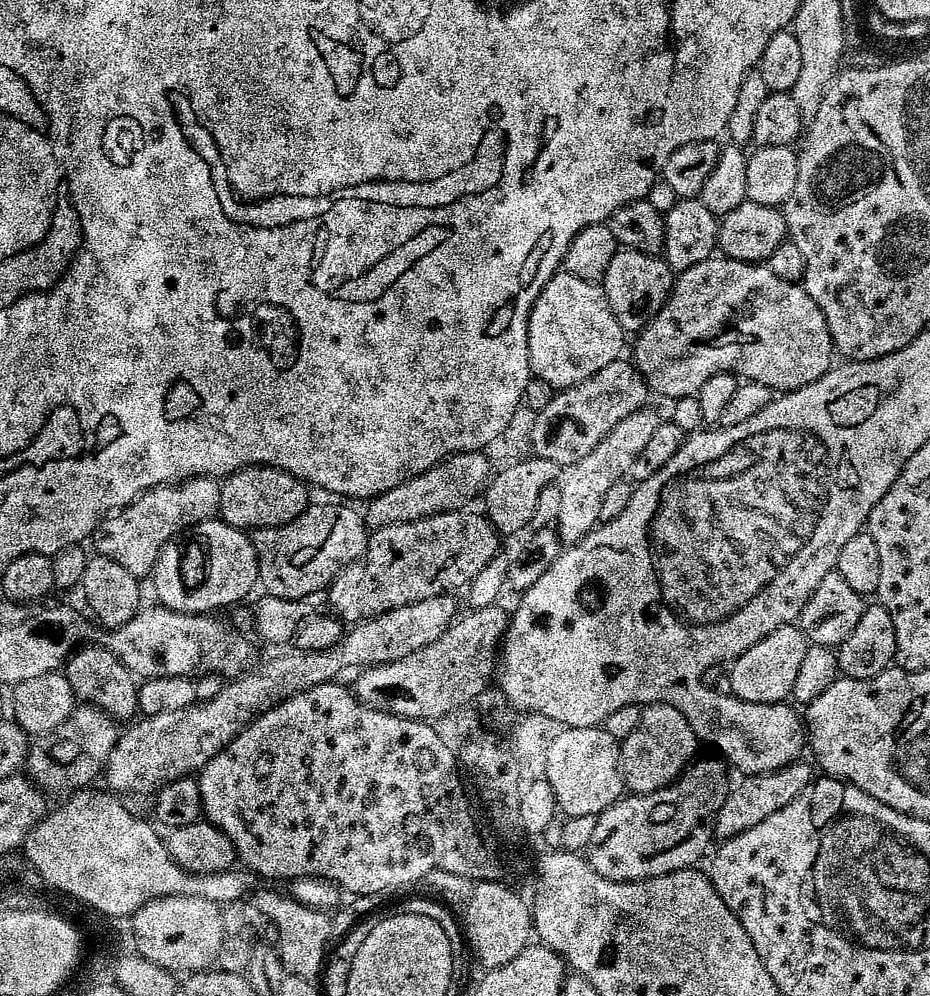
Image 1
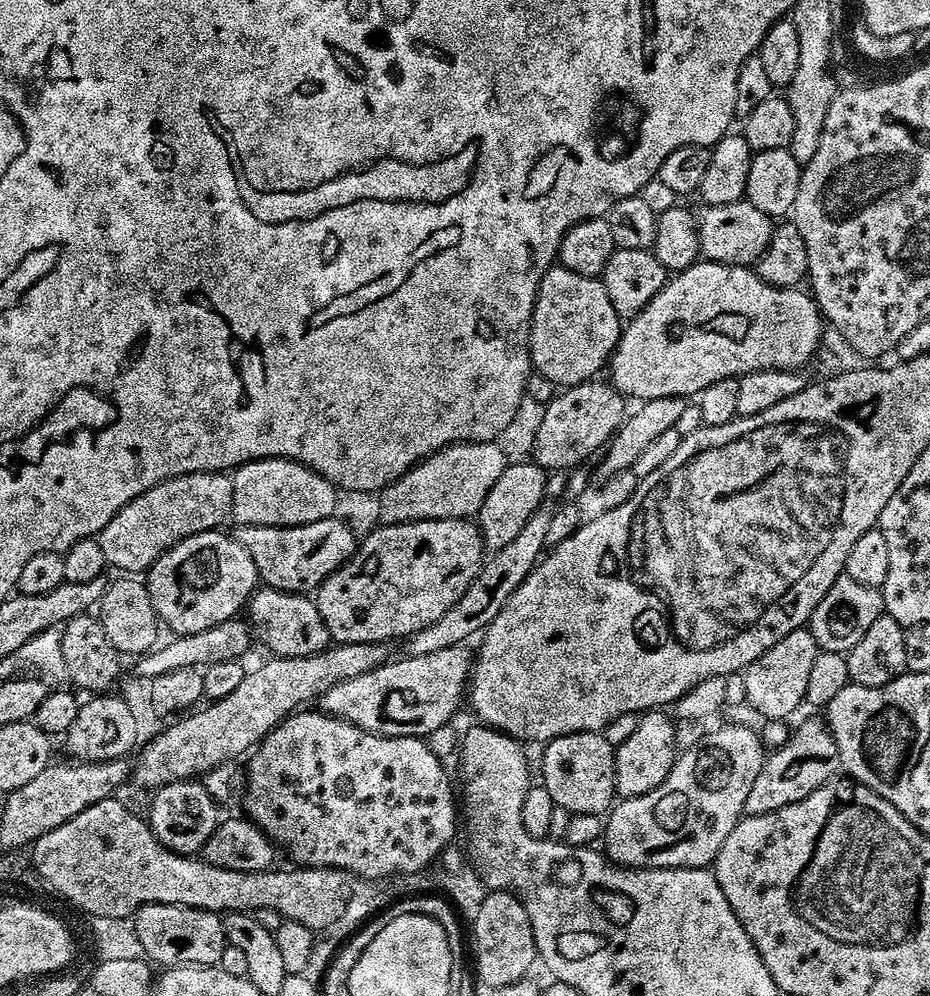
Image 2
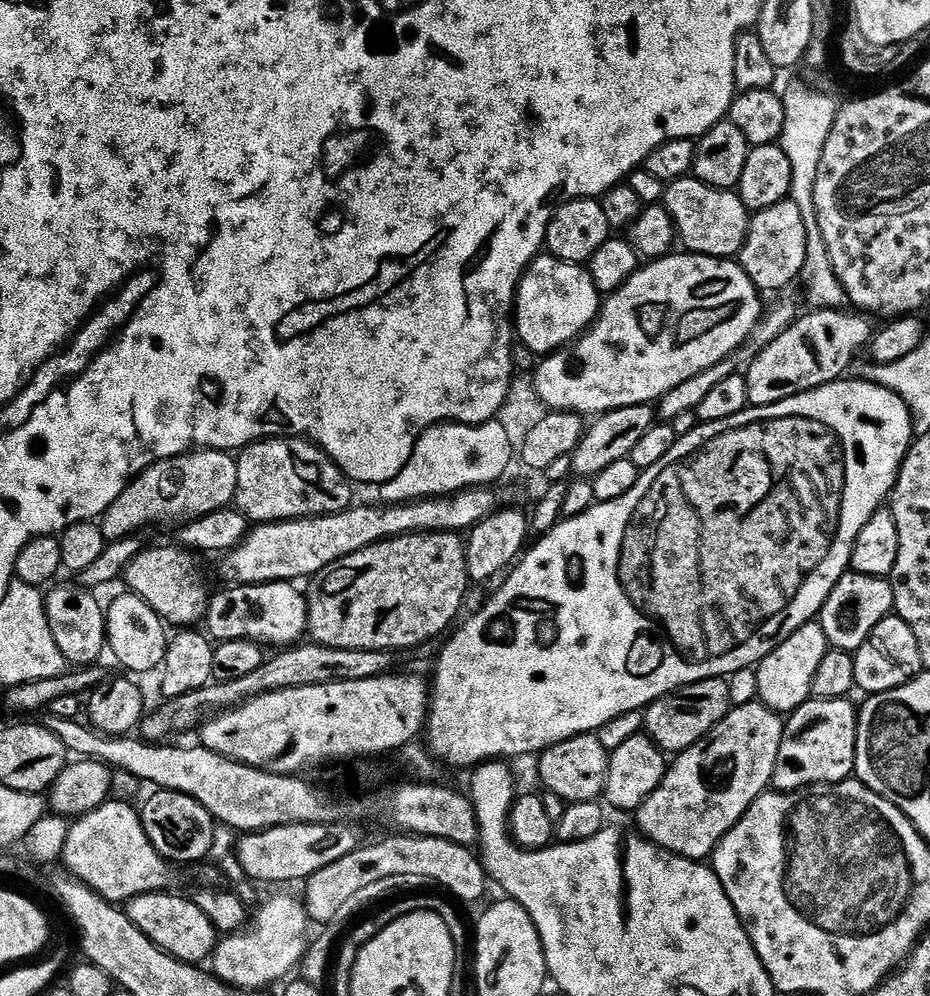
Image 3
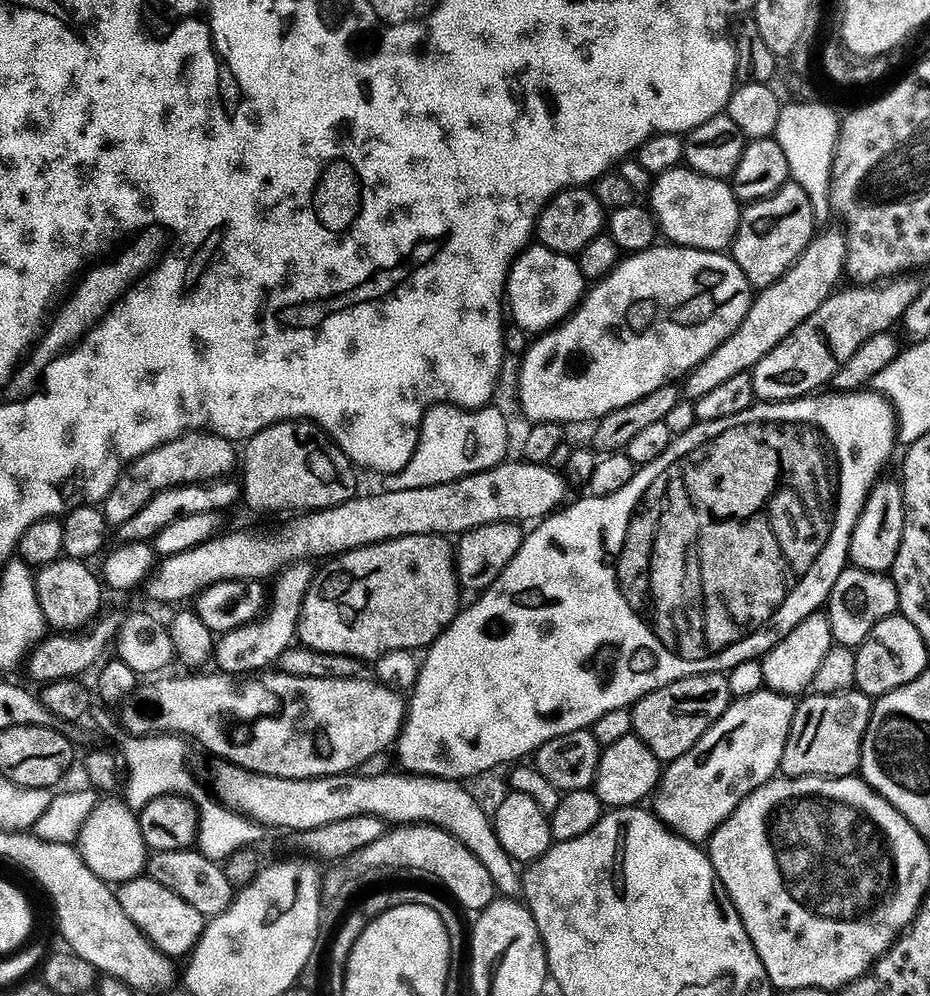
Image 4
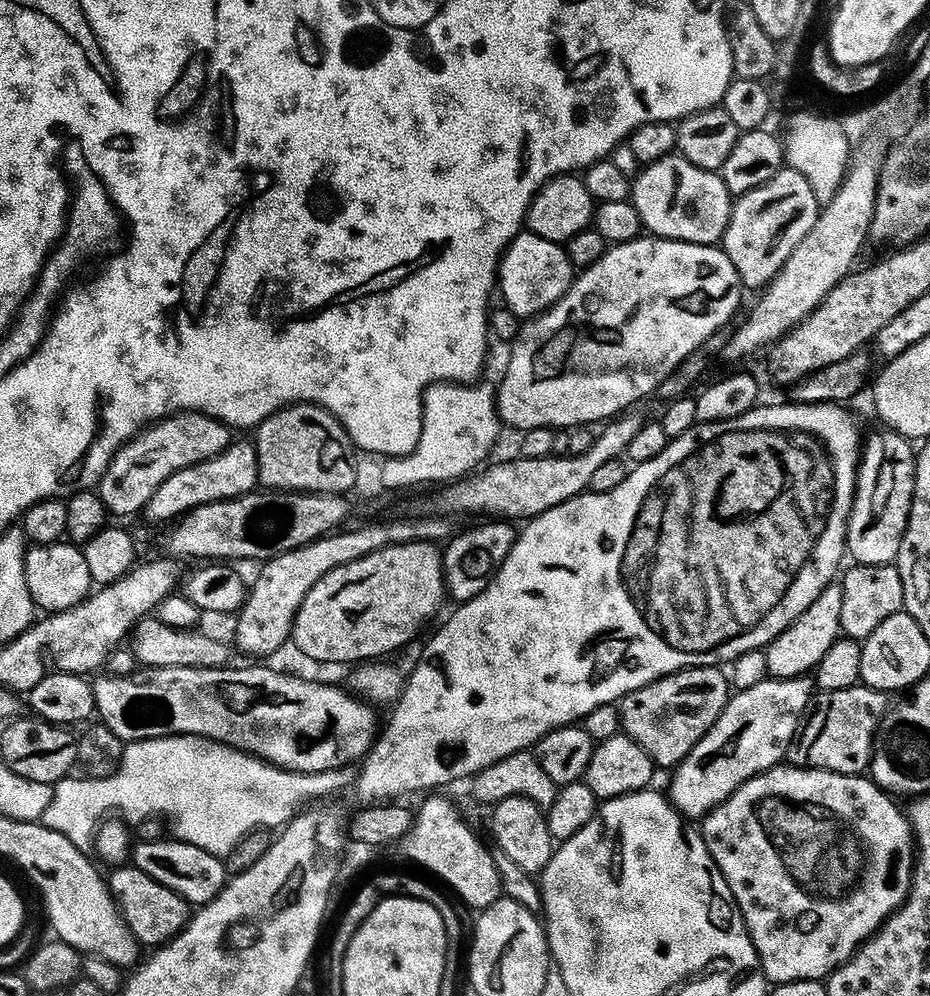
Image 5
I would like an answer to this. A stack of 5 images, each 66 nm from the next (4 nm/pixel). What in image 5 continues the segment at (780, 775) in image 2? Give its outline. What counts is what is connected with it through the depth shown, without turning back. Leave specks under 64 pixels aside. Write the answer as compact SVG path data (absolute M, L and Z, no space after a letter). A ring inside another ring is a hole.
M863 686L813 695L799 723L796 737L790 742L787 763L793 768L813 768L843 776L867 773L872 763L876 730L889 707L889 693Z

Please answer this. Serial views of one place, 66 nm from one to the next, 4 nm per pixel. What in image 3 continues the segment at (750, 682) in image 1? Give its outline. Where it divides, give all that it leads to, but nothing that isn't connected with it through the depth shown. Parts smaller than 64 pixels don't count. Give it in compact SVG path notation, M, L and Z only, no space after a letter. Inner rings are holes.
M819 623L804 624L790 638L760 661L754 669L756 692L761 704L779 714L791 714L805 704L812 696L812 683L822 658L830 651L830 641Z

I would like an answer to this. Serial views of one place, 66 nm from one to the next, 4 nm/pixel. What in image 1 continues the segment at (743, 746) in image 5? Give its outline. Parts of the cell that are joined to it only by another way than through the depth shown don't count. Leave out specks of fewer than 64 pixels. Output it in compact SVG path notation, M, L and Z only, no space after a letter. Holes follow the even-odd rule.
M718 758L697 759L683 776L670 787L652 795L627 795L610 810L597 817L603 831L610 830L608 836L593 845L588 854L589 863L594 866L608 864L607 875L612 878L641 878L650 880L660 877L665 872L680 872L696 866L706 854L712 840L715 839L716 819L721 808L728 800L730 783L728 784L727 765Z

